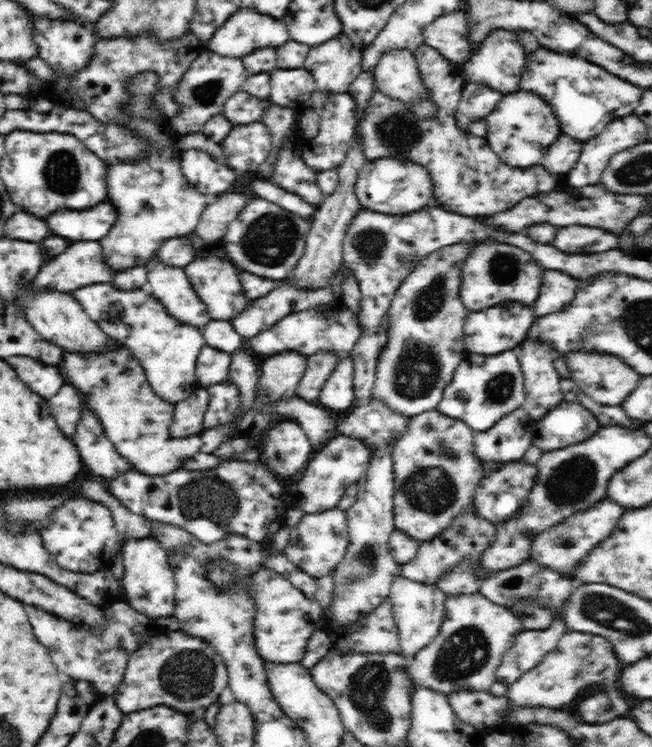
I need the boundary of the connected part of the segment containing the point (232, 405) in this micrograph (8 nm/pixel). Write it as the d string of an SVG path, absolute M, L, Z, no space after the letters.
M228 380L224 383L213 384L207 388L207 391L210 402L204 412L205 429L232 424L236 420L237 408L240 404L238 387Z

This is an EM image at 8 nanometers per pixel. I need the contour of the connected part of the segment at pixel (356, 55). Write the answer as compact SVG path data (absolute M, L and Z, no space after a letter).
M342 32L324 44L309 47L303 68L314 77L317 92L348 93L352 80L364 70L362 50Z

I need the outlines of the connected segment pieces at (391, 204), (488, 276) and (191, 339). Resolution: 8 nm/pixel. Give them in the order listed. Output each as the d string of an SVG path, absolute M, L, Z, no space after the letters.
M378 158L363 165L355 184L355 193L363 209L385 215L410 215L426 207L436 207L433 182L423 164L395 158Z
M480 242L471 248L471 254L463 264L462 278L460 299L469 312L479 312L504 302L533 307L544 284L542 268L532 260L530 252L516 245L496 242Z
M111 282L101 284L85 285L85 288L72 292L76 301L88 314L92 321L106 333L113 341L124 346L136 357L136 361L143 366L147 379L152 390L162 399L170 403L177 403L186 400L198 388L195 377L195 367L199 362L200 350L204 348L203 330L186 325L182 321L176 320L158 299L152 297L147 287L143 289L122 290L116 289Z

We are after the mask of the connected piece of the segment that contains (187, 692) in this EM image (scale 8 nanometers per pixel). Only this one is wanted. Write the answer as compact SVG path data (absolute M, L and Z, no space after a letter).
M180 630L153 634L128 658L124 678L112 692L116 706L124 714L158 705L182 713L198 714L220 698L228 686L224 659L205 640Z

